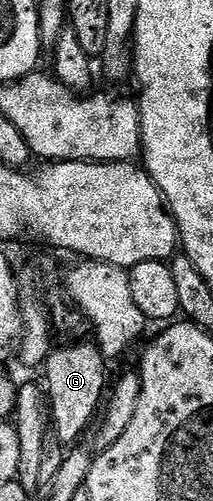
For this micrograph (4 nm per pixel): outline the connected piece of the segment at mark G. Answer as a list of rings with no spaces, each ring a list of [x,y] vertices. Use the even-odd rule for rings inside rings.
[[[84,340],[73,341],[76,342],[73,346],[64,346],[61,350],[53,349],[42,367],[44,378],[48,381],[46,401],[50,407],[50,426],[54,431],[55,441],[65,448],[75,447],[79,443],[76,441],[87,432],[96,409],[98,414],[105,401],[106,387],[109,385],[108,378],[104,375],[106,359],[103,352],[95,341],[80,341]]]

